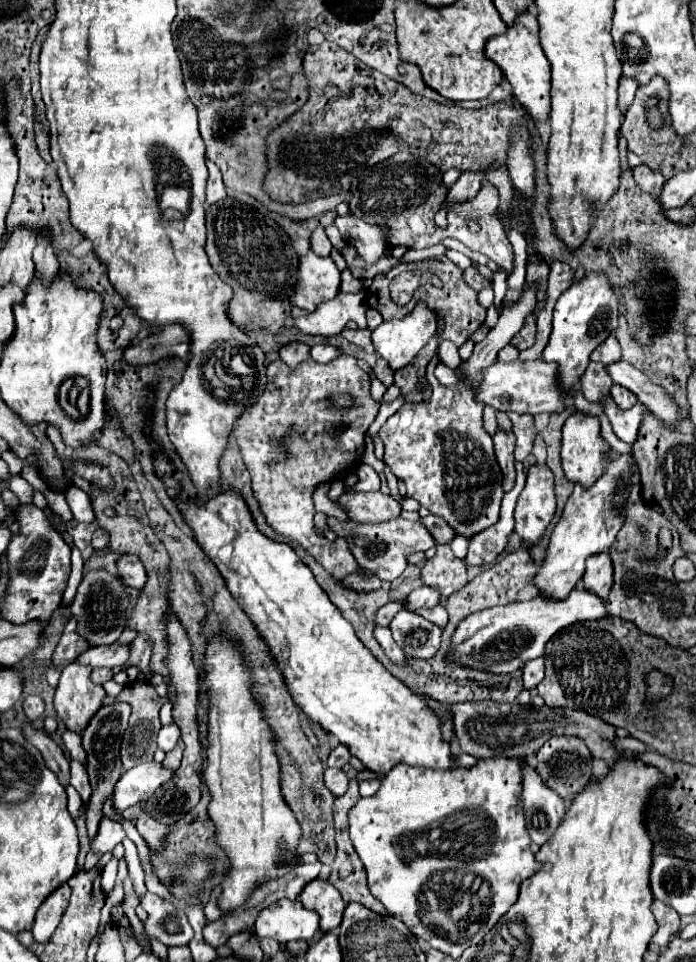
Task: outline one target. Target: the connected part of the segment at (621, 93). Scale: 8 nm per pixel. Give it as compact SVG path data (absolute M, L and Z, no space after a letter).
M622 78L620 80L620 90L618 90L618 110L622 112L622 116L626 114L626 108L632 104L634 94L636 94L638 84L632 78Z

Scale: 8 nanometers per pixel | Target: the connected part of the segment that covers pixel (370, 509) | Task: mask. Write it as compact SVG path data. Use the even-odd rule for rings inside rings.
M346 492L338 498L338 504L348 510L350 520L360 524L382 524L402 514L400 502L382 492Z

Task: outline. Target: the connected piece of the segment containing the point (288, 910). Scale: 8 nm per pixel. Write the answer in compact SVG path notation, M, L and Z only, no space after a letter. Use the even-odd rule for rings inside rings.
M278 900L264 908L254 924L260 938L274 938L280 944L292 940L312 940L314 932L320 928L320 918L314 910L302 906L300 900Z

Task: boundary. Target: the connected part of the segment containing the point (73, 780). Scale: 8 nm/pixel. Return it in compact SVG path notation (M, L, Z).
M70 760L70 784L78 790L82 802L86 804L86 800L90 800L92 788L90 788L90 782L88 782L86 768L80 762L76 762L76 760Z

